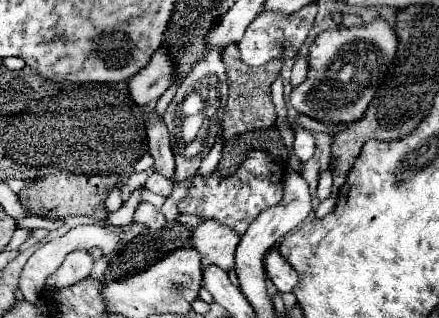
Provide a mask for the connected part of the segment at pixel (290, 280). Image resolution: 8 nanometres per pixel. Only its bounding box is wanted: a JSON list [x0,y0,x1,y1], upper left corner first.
[263,245,299,293]

